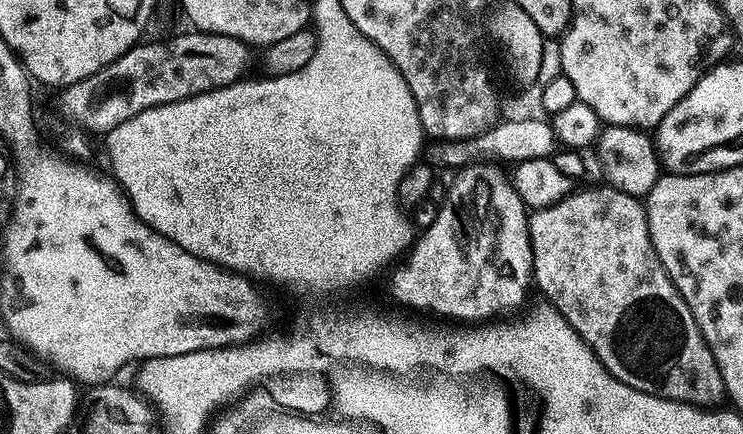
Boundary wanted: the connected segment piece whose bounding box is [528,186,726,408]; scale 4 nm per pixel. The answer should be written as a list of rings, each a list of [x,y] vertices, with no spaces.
[[[611,186],[603,187],[584,188],[581,192],[573,190],[554,206],[537,208],[529,215],[528,233],[532,243],[532,274],[535,287],[540,287],[541,294],[557,308],[558,316],[578,333],[581,340],[591,348],[593,354],[602,362],[606,371],[614,378],[618,378],[618,382],[622,382],[639,392],[654,394],[658,398],[677,400],[683,404],[695,404],[697,408],[710,408],[719,405],[725,399],[726,393],[722,382],[722,374],[718,370],[718,362],[714,360],[714,354],[698,326],[690,306],[686,304],[682,294],[674,286],[670,274],[666,274],[666,270],[652,245],[647,207],[637,197],[626,194],[622,190]]]

